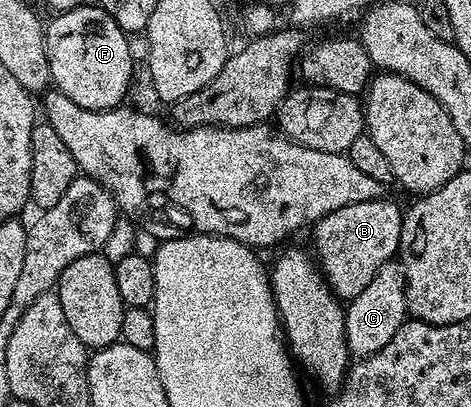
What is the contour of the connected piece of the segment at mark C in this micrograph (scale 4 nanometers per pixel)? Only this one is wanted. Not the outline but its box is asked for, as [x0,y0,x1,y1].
[345,261,409,356]

